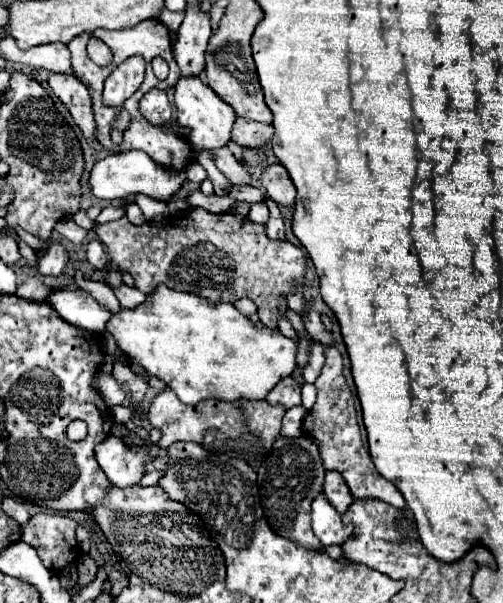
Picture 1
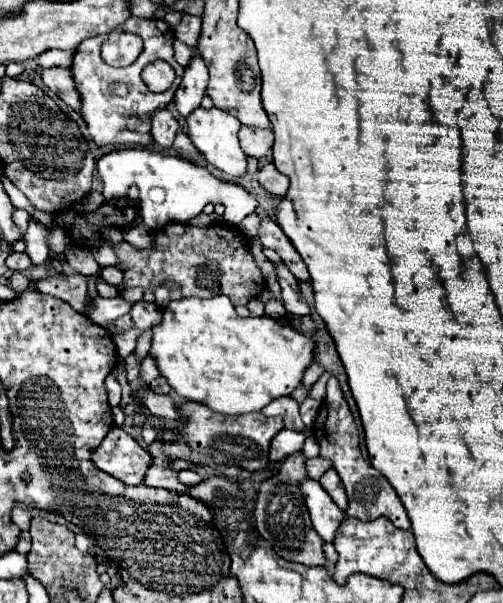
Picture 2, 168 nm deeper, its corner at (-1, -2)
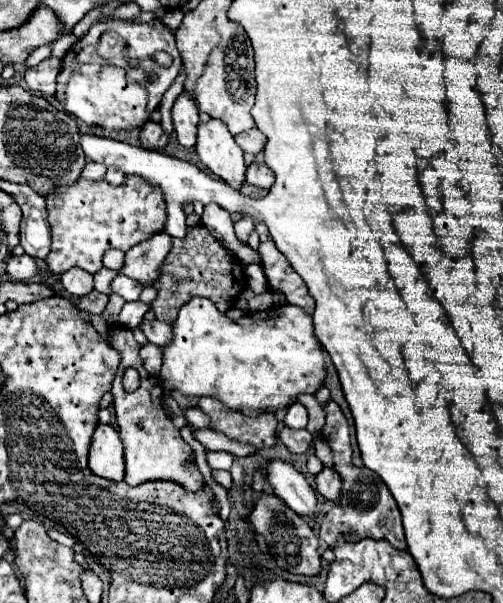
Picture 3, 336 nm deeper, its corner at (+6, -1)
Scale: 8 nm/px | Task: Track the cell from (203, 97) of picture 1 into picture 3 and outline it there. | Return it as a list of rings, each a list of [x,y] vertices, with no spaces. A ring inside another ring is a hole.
[[[218,119],[208,123],[200,123],[198,127],[198,143],[196,153],[200,161],[208,167],[208,171],[232,189],[240,191],[244,185],[244,151],[236,145],[232,133]]]

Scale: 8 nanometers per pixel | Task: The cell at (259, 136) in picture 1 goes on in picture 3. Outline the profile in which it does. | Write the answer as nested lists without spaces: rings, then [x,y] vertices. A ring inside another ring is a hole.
[[[256,127],[250,129],[250,131],[244,131],[240,135],[236,135],[236,143],[242,147],[242,151],[248,151],[248,153],[260,153],[266,145],[266,137],[264,133],[260,133]]]

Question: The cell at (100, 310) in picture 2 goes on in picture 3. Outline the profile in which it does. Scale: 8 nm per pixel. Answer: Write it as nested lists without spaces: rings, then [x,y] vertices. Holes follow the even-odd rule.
[[[142,301],[126,303],[120,311],[120,323],[128,329],[136,329],[142,323],[142,317],[146,315],[148,309],[150,309],[150,303],[142,303]]]

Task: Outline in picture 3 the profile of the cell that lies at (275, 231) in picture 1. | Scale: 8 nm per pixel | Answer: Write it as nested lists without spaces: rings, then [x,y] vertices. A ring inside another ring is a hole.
[[[256,223],[256,231],[260,235],[258,253],[262,257],[262,269],[268,281],[270,291],[280,291],[286,297],[286,303],[302,307],[306,313],[314,311],[314,299],[308,293],[304,279],[292,269],[286,257],[276,249],[268,227],[264,223]]]

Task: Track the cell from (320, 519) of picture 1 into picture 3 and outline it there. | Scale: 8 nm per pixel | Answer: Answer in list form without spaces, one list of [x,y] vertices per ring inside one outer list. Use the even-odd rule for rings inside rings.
[[[268,461],[264,465],[266,481],[274,489],[274,493],[298,515],[312,515],[318,507],[316,493],[308,485],[306,477],[290,463],[284,461]]]

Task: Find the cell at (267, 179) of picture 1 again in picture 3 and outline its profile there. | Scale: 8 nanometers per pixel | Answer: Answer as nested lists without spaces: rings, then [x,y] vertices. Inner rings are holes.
[[[254,161],[252,165],[248,165],[246,169],[246,183],[254,185],[254,187],[264,187],[270,189],[274,183],[274,173],[268,169],[268,165],[264,165],[262,161]]]

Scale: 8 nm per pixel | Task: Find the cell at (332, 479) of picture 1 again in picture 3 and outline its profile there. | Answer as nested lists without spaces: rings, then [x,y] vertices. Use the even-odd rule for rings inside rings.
[[[324,467],[324,469],[316,475],[316,491],[318,491],[324,499],[336,501],[338,495],[340,495],[340,489],[342,489],[342,481],[340,481],[340,475],[338,475],[334,469]]]

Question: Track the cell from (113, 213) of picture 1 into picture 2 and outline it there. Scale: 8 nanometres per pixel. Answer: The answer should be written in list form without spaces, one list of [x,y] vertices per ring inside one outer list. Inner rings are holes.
[[[29,218],[29,230],[27,230],[23,240],[27,244],[25,252],[29,254],[33,266],[39,266],[47,260],[47,250],[49,250],[47,240],[49,240],[49,236],[51,236],[51,230],[47,226],[43,226],[35,218]]]

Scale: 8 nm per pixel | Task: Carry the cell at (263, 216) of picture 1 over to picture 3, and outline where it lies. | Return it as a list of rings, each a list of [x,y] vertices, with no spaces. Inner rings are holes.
[[[242,217],[240,221],[236,221],[234,223],[234,227],[236,227],[236,237],[238,237],[238,241],[248,241],[248,237],[250,237],[250,233],[252,233],[252,229],[254,229],[254,221],[252,219],[248,219],[248,217]]]

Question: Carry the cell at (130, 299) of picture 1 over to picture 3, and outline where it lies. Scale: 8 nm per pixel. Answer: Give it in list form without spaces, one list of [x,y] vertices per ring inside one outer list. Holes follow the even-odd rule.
[[[142,321],[142,331],[144,335],[148,337],[150,343],[158,345],[158,347],[164,347],[168,345],[168,341],[172,341],[172,325],[164,323],[164,321]]]

